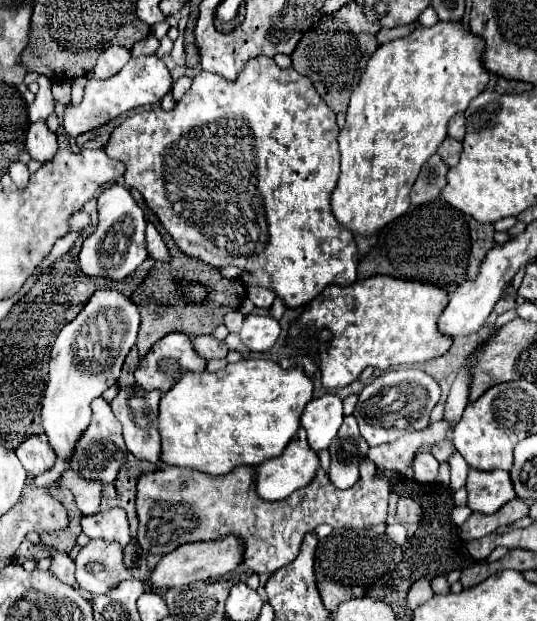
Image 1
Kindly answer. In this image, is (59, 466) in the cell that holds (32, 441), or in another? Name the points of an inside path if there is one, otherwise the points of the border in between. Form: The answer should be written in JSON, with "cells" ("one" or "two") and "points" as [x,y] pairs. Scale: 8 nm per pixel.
{"cells":"two","points":[[30,480],[34,477],[41,475],[42,473],[45,473],[46,471],[49,471],[54,466],[56,457]]}

